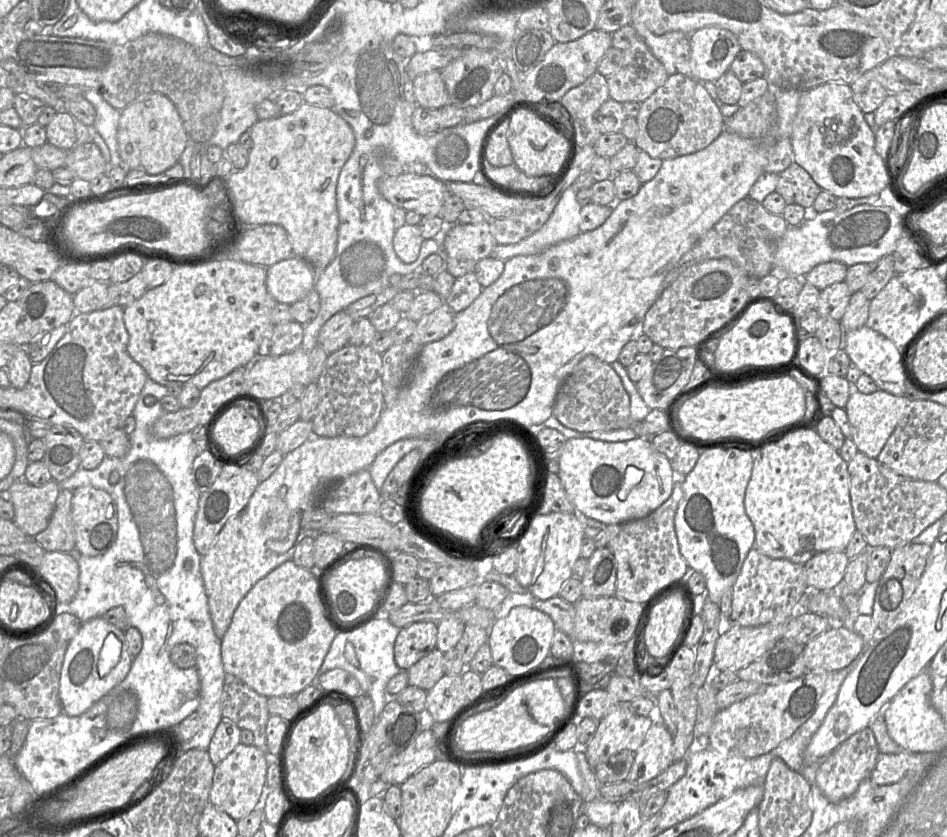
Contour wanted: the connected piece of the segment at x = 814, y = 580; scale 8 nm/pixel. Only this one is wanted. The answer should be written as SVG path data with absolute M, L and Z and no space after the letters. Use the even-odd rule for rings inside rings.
M844 551L817 553L804 566L804 580L809 590L841 587L850 559Z

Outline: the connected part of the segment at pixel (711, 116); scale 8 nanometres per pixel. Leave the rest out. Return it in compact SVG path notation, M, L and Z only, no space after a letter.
M676 72L641 103L636 117L637 134L633 141L639 151L661 160L700 151L725 129L725 118L709 93L697 79Z

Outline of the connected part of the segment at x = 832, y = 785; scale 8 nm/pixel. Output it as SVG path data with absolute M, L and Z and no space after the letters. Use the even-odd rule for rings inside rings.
M867 727L845 740L817 764L815 783L828 800L839 802L856 792L860 783L874 769L879 754L874 734Z

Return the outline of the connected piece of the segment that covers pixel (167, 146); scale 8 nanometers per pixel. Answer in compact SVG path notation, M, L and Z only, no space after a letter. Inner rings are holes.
M149 93L121 111L118 125L118 150L127 169L160 174L178 163L188 144L188 134L172 101L161 93Z

